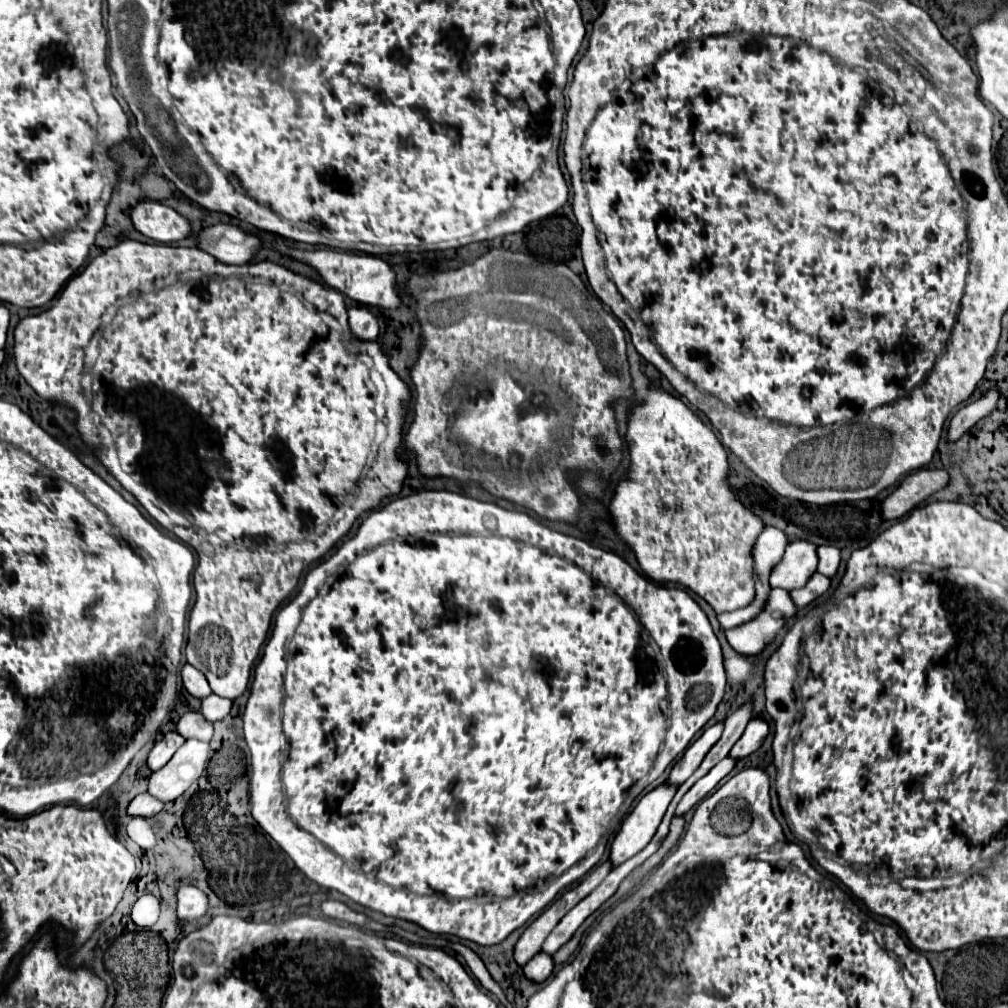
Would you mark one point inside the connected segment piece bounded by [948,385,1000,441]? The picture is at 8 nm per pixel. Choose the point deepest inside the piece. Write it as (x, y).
(970, 415)

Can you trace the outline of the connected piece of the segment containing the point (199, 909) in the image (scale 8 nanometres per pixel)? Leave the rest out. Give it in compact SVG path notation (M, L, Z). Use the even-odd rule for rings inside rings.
M184 885L178 889L178 919L196 921L208 911L208 897L194 885Z

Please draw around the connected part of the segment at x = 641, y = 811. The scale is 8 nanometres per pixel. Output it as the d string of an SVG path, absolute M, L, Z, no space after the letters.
M670 783L658 785L656 789L646 793L638 801L634 811L622 821L622 827L610 845L610 861L614 867L620 865L624 859L630 859L648 845L676 789L678 787Z

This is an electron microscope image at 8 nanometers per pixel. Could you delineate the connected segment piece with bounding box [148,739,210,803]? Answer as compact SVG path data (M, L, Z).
M186 739L172 759L150 775L148 793L164 803L174 801L204 773L208 761L208 743Z

